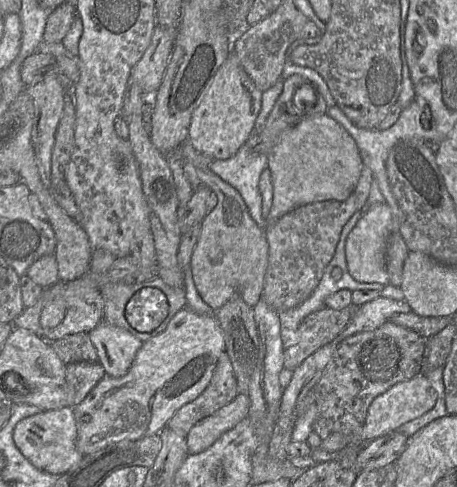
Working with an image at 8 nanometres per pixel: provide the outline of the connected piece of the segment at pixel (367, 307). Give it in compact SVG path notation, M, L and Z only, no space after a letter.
M380 295L376 299L357 307L351 321L333 342L339 343L346 337L356 333L377 329L390 320L391 316L410 311L411 308L406 301L386 298Z

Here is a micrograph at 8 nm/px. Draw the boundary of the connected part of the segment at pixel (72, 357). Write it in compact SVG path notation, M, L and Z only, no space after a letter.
M82 332L52 342L58 357L64 364L98 362L97 351L88 333Z

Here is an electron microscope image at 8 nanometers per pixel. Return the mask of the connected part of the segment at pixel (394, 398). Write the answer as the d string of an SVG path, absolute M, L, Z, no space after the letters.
M423 373L393 385L377 396L370 404L362 430L364 441L371 441L379 436L386 435L397 430L403 424L422 416L434 407L436 398L435 389Z

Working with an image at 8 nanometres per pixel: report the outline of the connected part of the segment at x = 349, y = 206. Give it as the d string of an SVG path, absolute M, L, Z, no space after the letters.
M364 165L355 189L346 200L299 206L263 227L269 251L261 299L273 310L280 312L294 308L313 293L335 253L344 225L365 207L372 180L371 169Z

